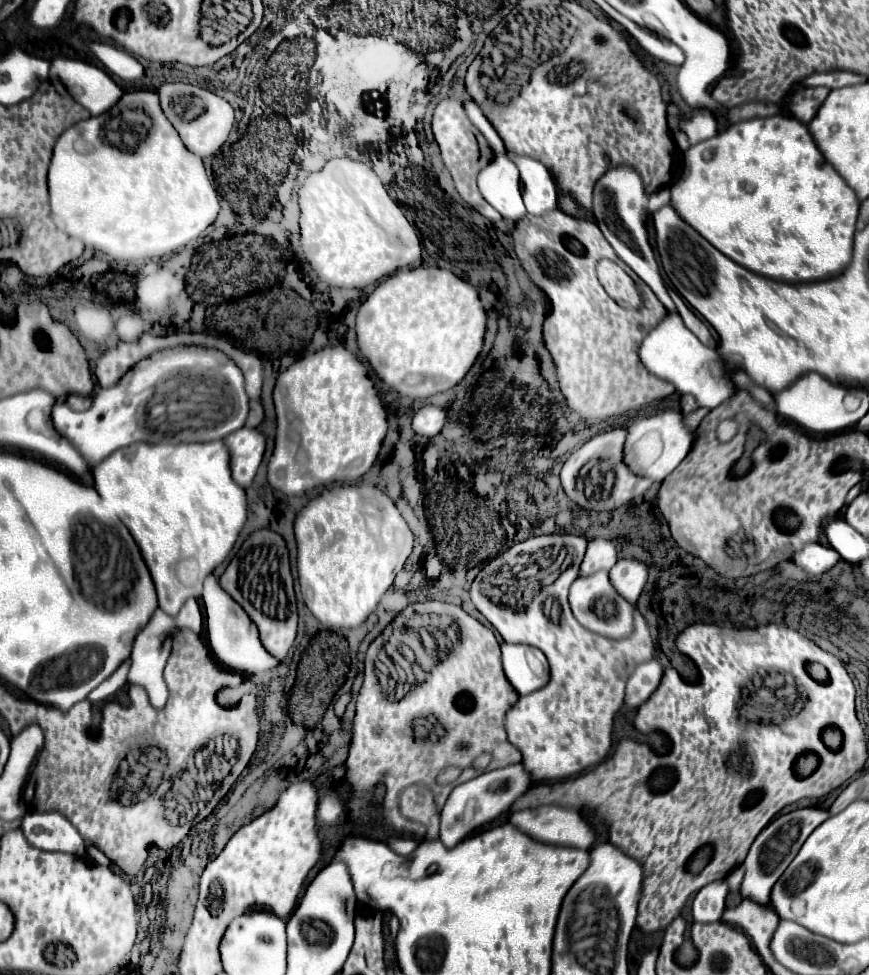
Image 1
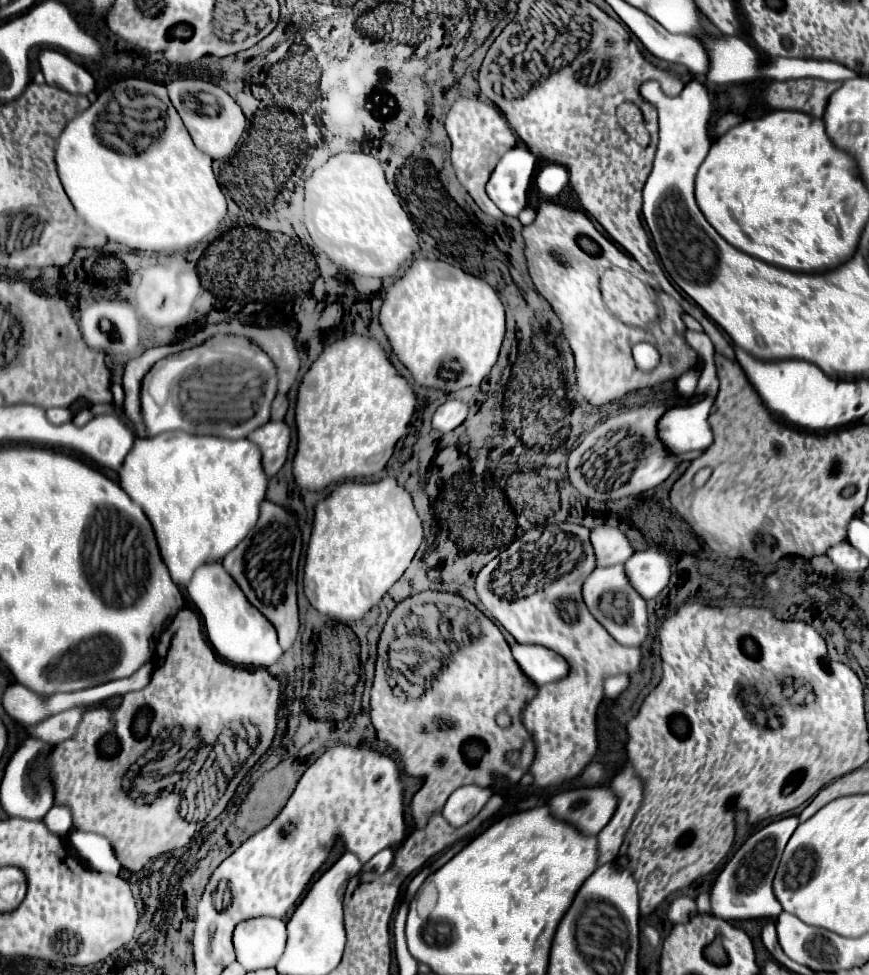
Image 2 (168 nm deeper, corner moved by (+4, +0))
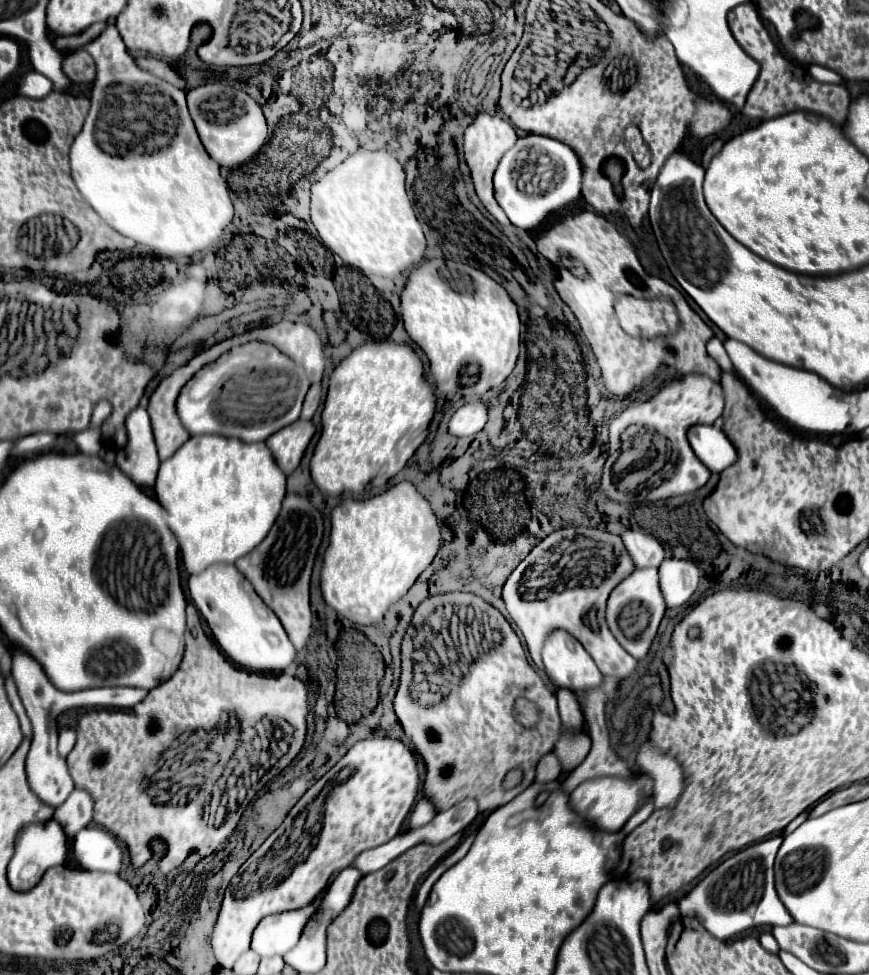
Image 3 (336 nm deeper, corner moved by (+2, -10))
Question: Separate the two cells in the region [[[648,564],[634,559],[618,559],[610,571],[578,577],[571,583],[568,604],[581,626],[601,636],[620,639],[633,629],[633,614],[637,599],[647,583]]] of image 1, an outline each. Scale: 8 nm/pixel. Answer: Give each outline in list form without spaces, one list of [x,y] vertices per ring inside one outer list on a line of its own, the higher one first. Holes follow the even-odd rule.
[[[618,559],[609,571],[611,585],[627,602],[636,604],[647,583],[648,564],[634,559]]]
[[[602,570],[592,576],[578,577],[571,583],[568,604],[575,619],[581,626],[601,636],[620,639],[628,636],[633,629],[635,604],[627,602],[611,585],[609,571]]]

